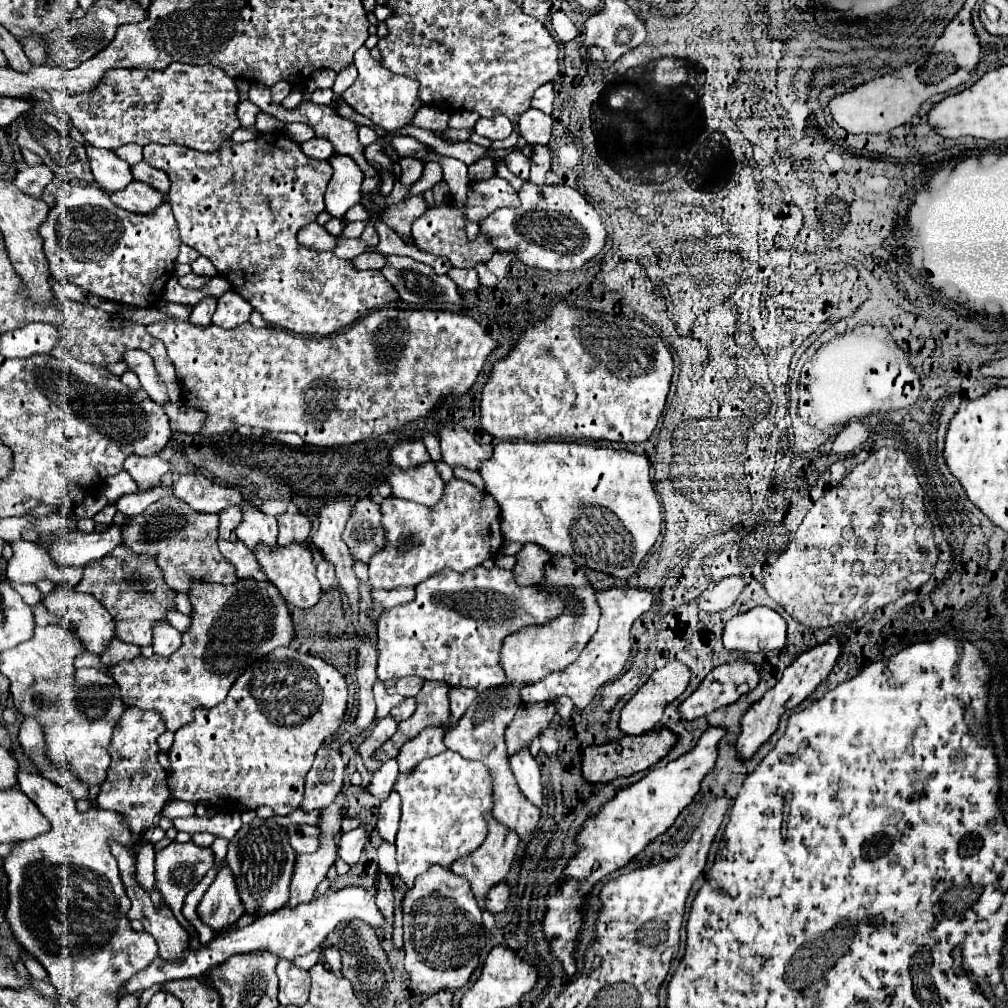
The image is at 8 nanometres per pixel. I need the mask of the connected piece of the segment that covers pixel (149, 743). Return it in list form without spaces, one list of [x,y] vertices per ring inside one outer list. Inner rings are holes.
[[[126,708],[114,728],[108,752],[112,756],[110,772],[100,786],[96,798],[98,806],[104,810],[114,810],[128,818],[128,824],[134,834],[140,834],[152,826],[156,814],[162,812],[166,800],[170,798],[170,788],[166,782],[166,770],[158,762],[158,742],[156,738],[166,730],[164,718],[154,710]]]

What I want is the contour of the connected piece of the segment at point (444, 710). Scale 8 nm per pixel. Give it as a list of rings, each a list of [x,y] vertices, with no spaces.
[[[424,682],[422,692],[416,696],[416,712],[412,718],[398,724],[396,734],[376,750],[374,758],[380,762],[386,762],[398,754],[398,750],[418,736],[428,726],[442,726],[446,728],[450,724],[450,700],[448,700],[448,684],[442,682]]]

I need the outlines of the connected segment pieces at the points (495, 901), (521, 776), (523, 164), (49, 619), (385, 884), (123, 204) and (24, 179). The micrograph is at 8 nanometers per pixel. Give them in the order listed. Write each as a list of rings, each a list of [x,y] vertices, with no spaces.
[[[500,882],[498,886],[494,886],[486,898],[486,904],[490,908],[490,912],[504,912],[506,904],[510,898],[510,886],[506,882]]]
[[[520,750],[510,758],[510,768],[516,778],[516,786],[520,792],[538,808],[542,808],[542,782],[540,782],[540,766],[530,756],[530,750]]]
[[[512,150],[506,158],[506,166],[508,166],[508,170],[512,172],[512,174],[516,174],[518,178],[522,178],[522,180],[528,180],[528,172],[530,172],[530,158],[526,158],[522,152],[518,152],[518,150]]]
[[[42,603],[37,604],[33,608],[34,612],[34,621],[35,624],[38,626],[44,626],[48,624],[59,624],[58,618],[56,618],[54,615],[50,614],[46,607]]]
[[[378,874],[378,898],[376,898],[376,906],[382,912],[382,916],[386,918],[386,922],[390,926],[394,926],[394,892],[392,892],[392,884],[390,878],[386,874]]]
[[[138,182],[128,184],[122,192],[114,192],[114,196],[110,196],[110,198],[120,208],[124,208],[128,212],[136,212],[136,214],[152,214],[164,202],[162,192],[158,192],[146,184],[138,184]]]
[[[44,164],[26,168],[26,172],[18,172],[18,176],[14,178],[14,186],[32,198],[40,198],[44,192],[44,186],[52,180],[52,176],[54,174]]]

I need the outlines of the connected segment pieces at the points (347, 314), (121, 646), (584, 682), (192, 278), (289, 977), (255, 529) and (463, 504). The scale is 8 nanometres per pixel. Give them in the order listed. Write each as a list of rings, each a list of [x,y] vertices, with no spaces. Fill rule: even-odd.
[[[260,134],[256,140],[244,144],[226,140],[218,152],[210,154],[182,146],[148,144],[144,146],[144,160],[164,170],[170,178],[168,202],[180,226],[182,242],[206,256],[220,276],[232,284],[232,290],[250,302],[268,324],[304,336],[332,336],[366,314],[400,300],[382,272],[358,270],[352,260],[340,260],[332,252],[314,252],[298,244],[298,230],[314,222],[324,210],[324,192],[332,176],[332,166],[324,160],[310,160],[300,150],[300,144],[292,142],[286,134]]]
[[[114,640],[114,644],[110,644],[110,652],[106,652],[106,656],[100,656],[100,660],[102,660],[102,664],[112,666],[122,660],[134,660],[138,656],[140,656],[140,648],[134,648],[134,644]]]
[[[620,586],[620,588],[606,588],[598,592],[598,606],[602,606],[602,616],[598,622],[596,634],[590,638],[588,646],[584,648],[580,656],[561,672],[554,672],[534,684],[522,686],[522,702],[552,702],[558,696],[570,696],[578,710],[584,710],[596,696],[598,688],[616,680],[618,674],[622,674],[624,666],[628,664],[630,650],[632,650],[632,638],[630,628],[640,612],[648,612],[654,598],[646,588],[636,586]]]
[[[188,274],[188,276],[184,276],[184,278],[178,278],[178,284],[184,286],[184,288],[200,288],[200,286],[204,286],[206,282],[210,282],[210,278],[200,278],[200,276],[196,276],[196,274]]]
[[[280,958],[276,972],[280,978],[278,1002],[280,1004],[294,1004],[294,1006],[306,1004],[308,992],[310,992],[310,982],[312,982],[310,974],[306,970],[296,968],[296,964],[286,958]]]
[[[246,502],[242,508],[244,522],[236,528],[238,540],[244,542],[248,548],[256,548],[264,544],[266,548],[276,548],[276,536],[278,536],[278,522],[274,516],[264,516],[260,510],[252,506],[252,502]]]
[[[458,478],[446,484],[444,496],[434,508],[426,508],[392,496],[386,498],[382,502],[382,526],[386,530],[388,546],[370,562],[370,584],[372,588],[382,590],[416,586],[444,568],[466,572],[482,564],[486,558],[494,556],[502,546],[500,508],[496,500]],[[410,538],[418,538],[422,544],[408,546],[406,554],[402,554],[398,548]]]

